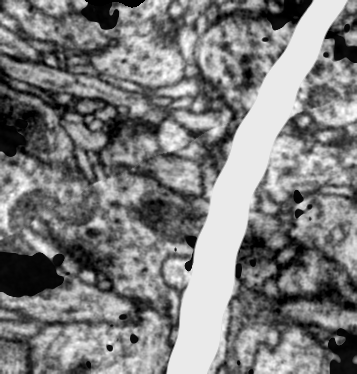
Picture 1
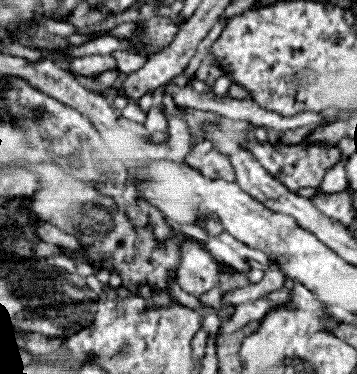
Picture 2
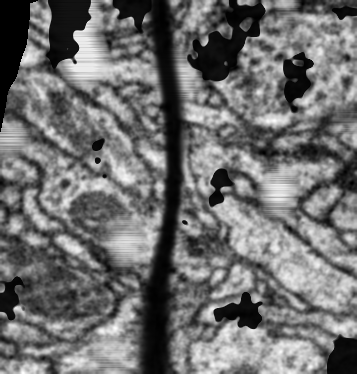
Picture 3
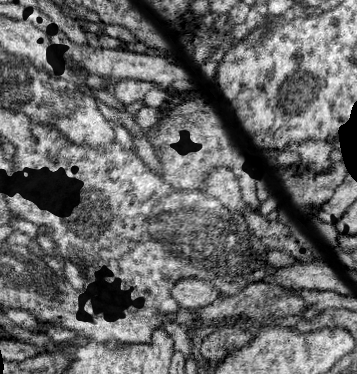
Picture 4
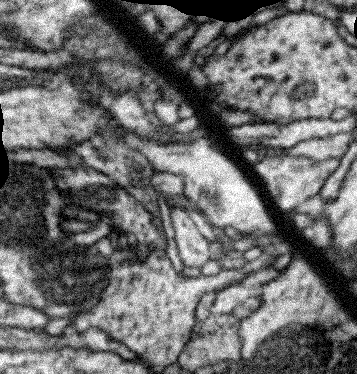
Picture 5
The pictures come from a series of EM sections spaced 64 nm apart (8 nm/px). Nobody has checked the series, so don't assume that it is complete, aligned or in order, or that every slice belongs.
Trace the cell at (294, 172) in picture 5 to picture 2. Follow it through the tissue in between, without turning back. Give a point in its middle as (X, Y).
(297, 166)

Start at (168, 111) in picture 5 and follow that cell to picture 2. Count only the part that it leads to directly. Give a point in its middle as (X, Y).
(132, 113)

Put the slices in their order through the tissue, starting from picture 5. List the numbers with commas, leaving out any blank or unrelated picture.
5, 2, 3, 1, 4

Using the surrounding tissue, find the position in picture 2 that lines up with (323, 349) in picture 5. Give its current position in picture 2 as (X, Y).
(320, 370)

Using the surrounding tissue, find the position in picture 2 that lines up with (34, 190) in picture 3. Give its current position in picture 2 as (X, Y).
(26, 198)

